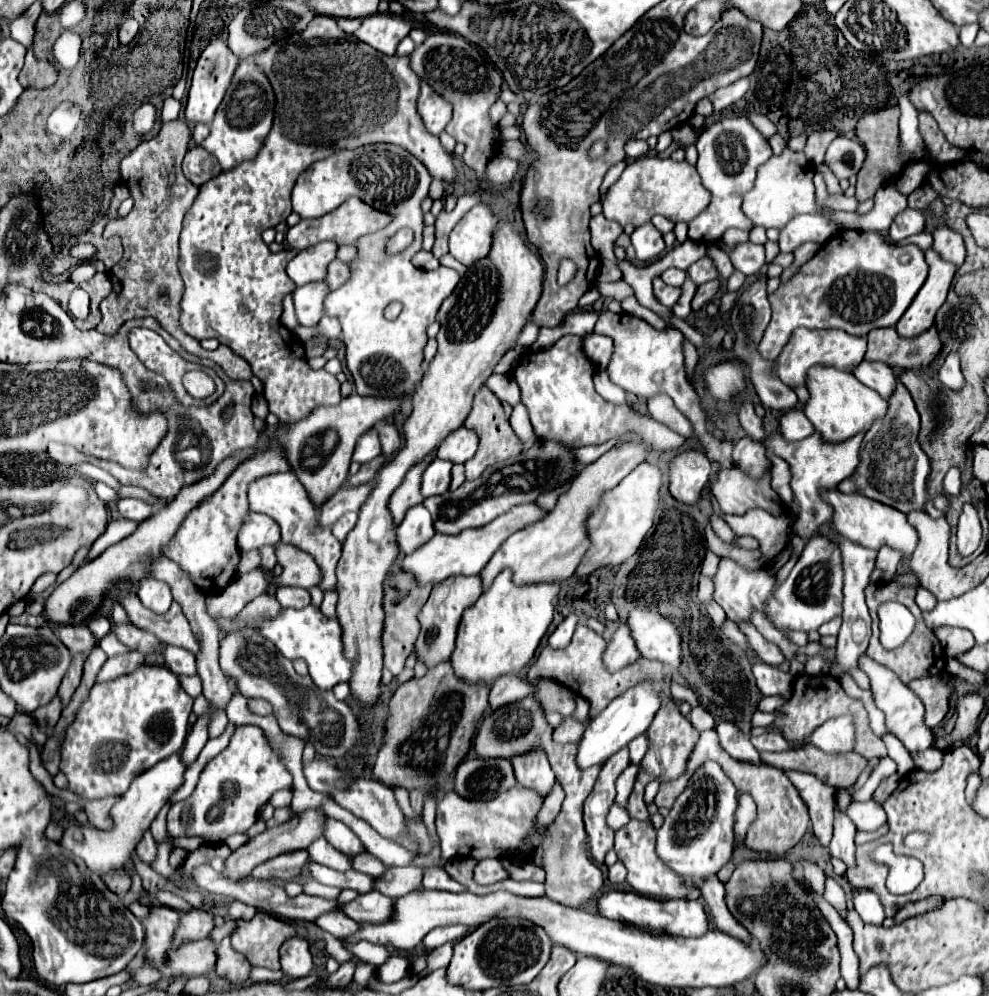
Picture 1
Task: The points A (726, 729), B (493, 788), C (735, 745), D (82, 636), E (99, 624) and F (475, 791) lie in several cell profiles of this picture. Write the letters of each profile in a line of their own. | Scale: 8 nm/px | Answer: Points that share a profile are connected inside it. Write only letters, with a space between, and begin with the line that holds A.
A C
B F
D
E

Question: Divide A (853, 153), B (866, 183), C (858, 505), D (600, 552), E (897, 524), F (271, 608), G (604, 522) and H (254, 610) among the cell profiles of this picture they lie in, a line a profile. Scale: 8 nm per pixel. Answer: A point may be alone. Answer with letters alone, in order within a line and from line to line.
A
B
C E
D G
F H

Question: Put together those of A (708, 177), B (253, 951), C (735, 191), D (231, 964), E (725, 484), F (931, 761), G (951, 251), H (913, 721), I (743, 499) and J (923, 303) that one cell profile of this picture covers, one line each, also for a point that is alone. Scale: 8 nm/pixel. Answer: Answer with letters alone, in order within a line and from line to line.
A C
B
D
E I
F
G
H
J

